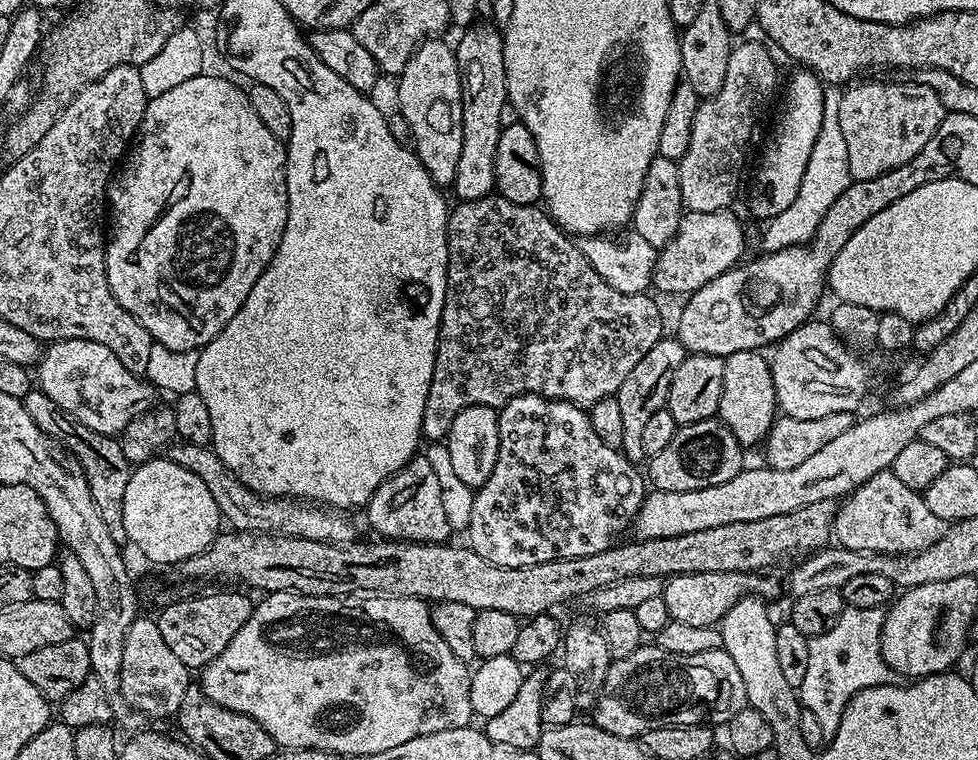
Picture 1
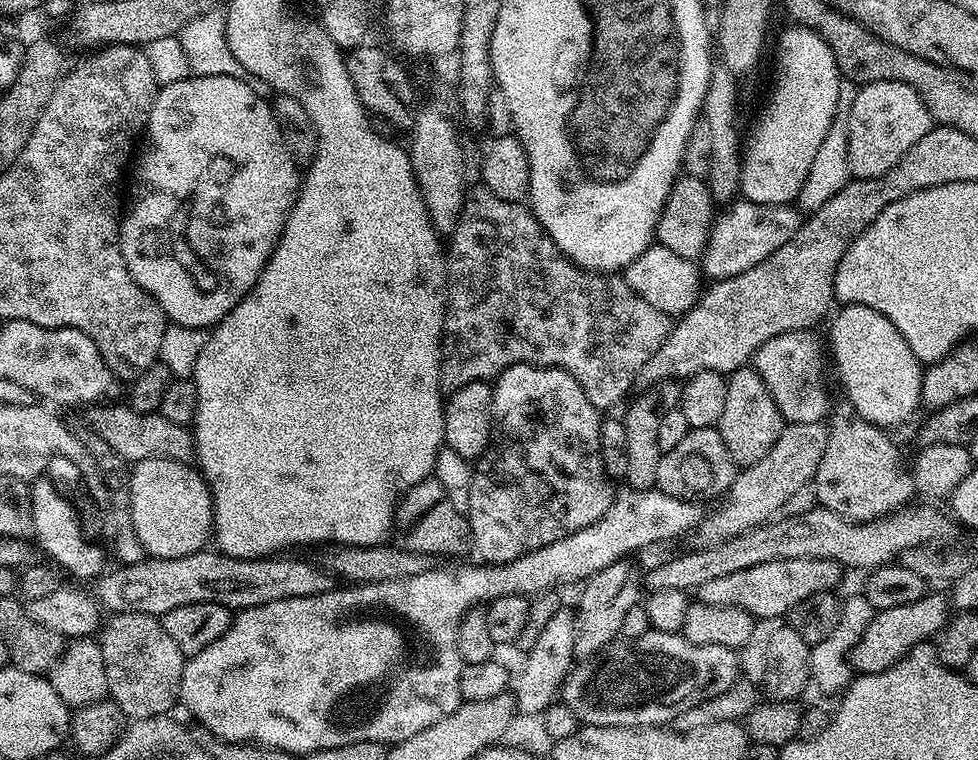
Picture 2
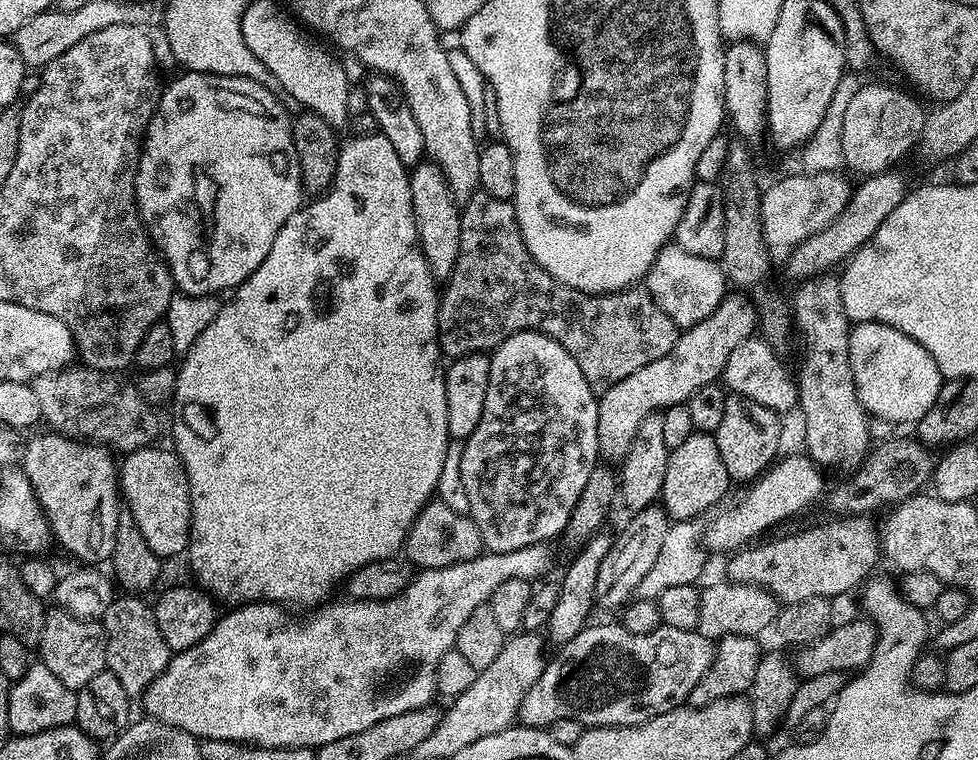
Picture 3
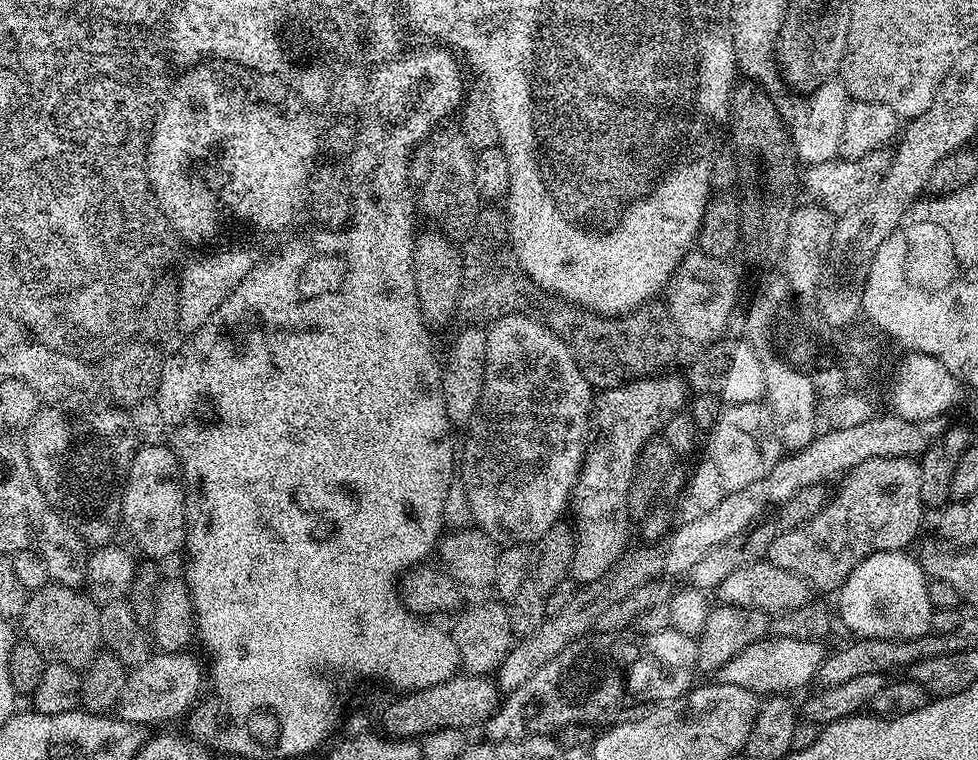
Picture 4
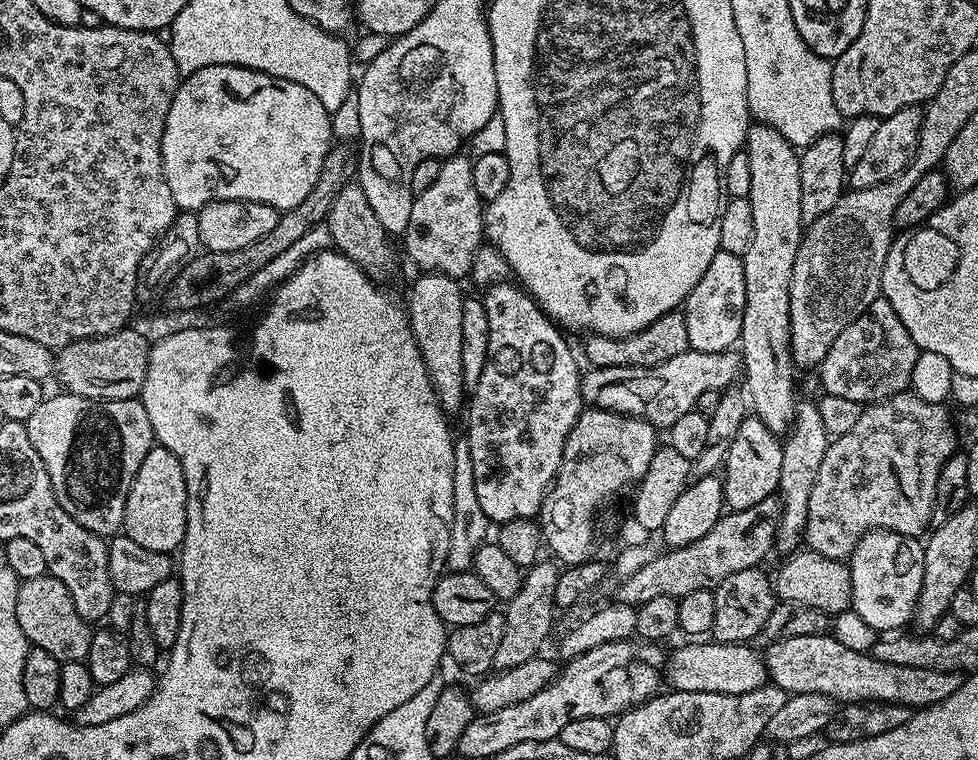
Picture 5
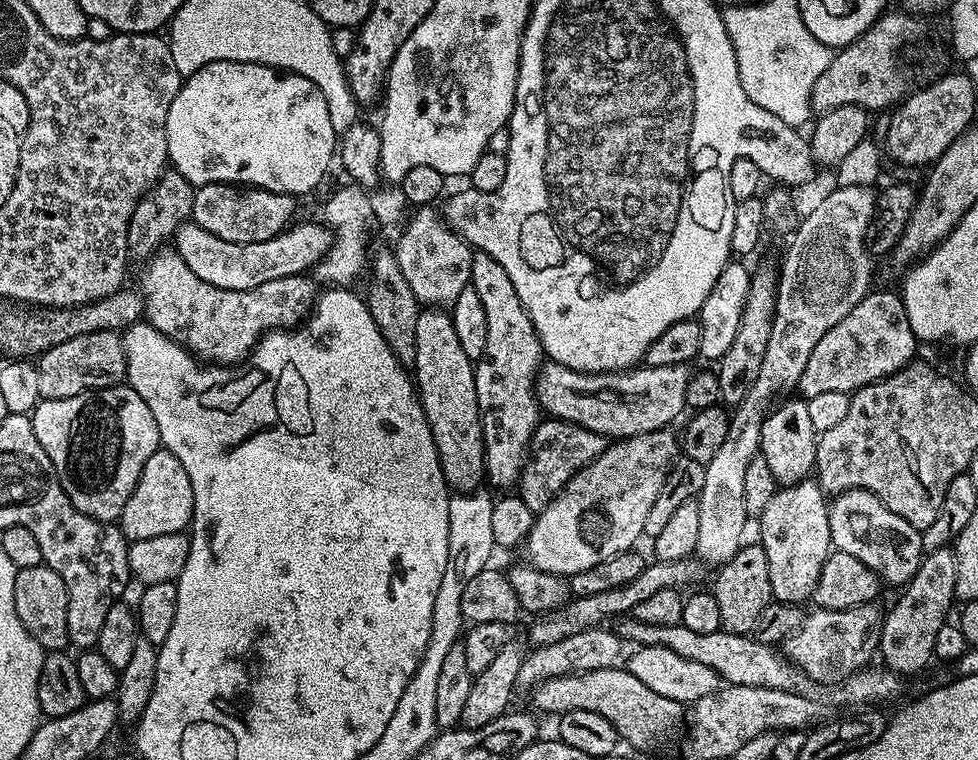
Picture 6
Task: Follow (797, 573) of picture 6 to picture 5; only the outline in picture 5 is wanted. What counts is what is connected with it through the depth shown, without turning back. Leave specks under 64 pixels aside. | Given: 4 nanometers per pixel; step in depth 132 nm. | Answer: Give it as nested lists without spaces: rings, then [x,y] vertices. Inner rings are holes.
[[[801,399],[796,406],[796,413],[792,419],[792,427],[783,437],[782,443],[782,478],[778,495],[782,506],[782,518],[778,522],[776,531],[777,553],[791,554],[801,547],[806,518],[808,517],[808,503],[810,490],[814,490],[814,478],[818,478],[818,466],[822,466],[822,458],[826,454],[830,437],[822,426],[822,418],[818,415],[818,406],[811,399]]]

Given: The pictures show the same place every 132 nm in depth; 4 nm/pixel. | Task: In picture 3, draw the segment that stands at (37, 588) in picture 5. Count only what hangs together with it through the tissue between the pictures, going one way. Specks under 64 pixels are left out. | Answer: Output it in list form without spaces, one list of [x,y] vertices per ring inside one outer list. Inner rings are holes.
[[[56,606],[45,615],[42,626],[42,638],[38,645],[39,663],[59,678],[65,686],[79,690],[95,678],[98,673],[106,668],[106,638],[104,626],[100,620],[83,620],[74,614],[65,612],[63,608]]]

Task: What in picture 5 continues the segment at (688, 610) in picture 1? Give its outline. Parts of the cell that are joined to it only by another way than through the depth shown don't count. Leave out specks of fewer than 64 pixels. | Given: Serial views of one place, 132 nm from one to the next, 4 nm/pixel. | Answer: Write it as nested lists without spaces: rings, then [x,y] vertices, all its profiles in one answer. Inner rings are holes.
[[[909,390],[899,392],[890,398],[880,400],[877,404],[869,404],[861,411],[858,423],[848,431],[847,434],[835,437],[829,443],[826,454],[822,458],[822,466],[818,466],[818,478],[814,478],[814,490],[810,490],[810,502],[808,503],[808,517],[802,537],[803,543],[811,551],[822,554],[826,558],[847,561],[852,552],[856,549],[856,543],[862,537],[871,532],[874,528],[890,530],[903,536],[923,537],[929,531],[932,524],[932,511],[934,510],[934,494],[938,486],[938,474],[942,474],[942,466],[946,466],[948,459],[957,451],[956,448],[956,430],[952,426],[952,416],[947,412],[943,403],[932,404],[930,401],[924,401],[922,398]]]

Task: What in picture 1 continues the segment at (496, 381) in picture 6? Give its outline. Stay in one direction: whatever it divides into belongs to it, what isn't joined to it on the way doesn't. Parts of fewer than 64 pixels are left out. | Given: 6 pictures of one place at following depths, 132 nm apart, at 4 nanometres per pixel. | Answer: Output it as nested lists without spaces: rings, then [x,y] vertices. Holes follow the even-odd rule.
[[[522,394],[510,398],[498,412],[498,462],[494,462],[494,474],[486,478],[481,488],[475,489],[474,511],[470,514],[470,522],[466,529],[467,543],[472,551],[477,552],[486,562],[494,562],[494,566],[534,566],[538,562],[554,562],[562,558],[586,558],[590,554],[602,554],[602,550],[613,547],[621,539],[624,531],[633,527],[638,510],[646,495],[646,476],[640,472],[635,463],[624,455],[623,451],[608,448],[598,434],[594,434],[594,426],[590,426],[587,411],[579,404],[571,404],[568,400],[547,400],[538,394]]]

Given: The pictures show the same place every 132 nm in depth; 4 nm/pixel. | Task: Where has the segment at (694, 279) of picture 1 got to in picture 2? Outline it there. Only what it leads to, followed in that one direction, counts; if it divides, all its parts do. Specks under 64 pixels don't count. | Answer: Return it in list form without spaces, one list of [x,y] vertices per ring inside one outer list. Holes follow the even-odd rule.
[[[736,198],[723,210],[725,212],[721,216],[719,213],[712,221],[712,229],[702,257],[703,275],[712,282],[734,278],[738,274],[746,274],[746,270],[750,270],[750,266],[758,266],[758,262],[770,258],[770,254],[774,254],[774,250],[778,250],[778,246],[786,246],[786,242],[790,242],[790,238],[794,238],[794,234],[800,229],[802,223],[801,213],[792,204],[759,204],[743,198]]]

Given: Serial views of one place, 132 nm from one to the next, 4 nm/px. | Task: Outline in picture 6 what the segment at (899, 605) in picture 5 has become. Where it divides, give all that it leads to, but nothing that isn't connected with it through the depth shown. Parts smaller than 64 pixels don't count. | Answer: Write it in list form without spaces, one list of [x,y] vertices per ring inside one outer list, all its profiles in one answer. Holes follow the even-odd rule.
[[[851,488],[849,492],[839,493],[831,501],[828,517],[830,518],[832,548],[838,552],[854,554],[854,558],[858,558],[866,566],[874,569],[885,585],[907,585],[918,570],[920,561],[926,555],[922,546],[922,538],[920,537],[921,529],[910,526],[910,522],[906,522],[906,518],[898,518],[898,514],[894,514],[894,510],[886,507],[878,497],[870,494],[865,488]]]

